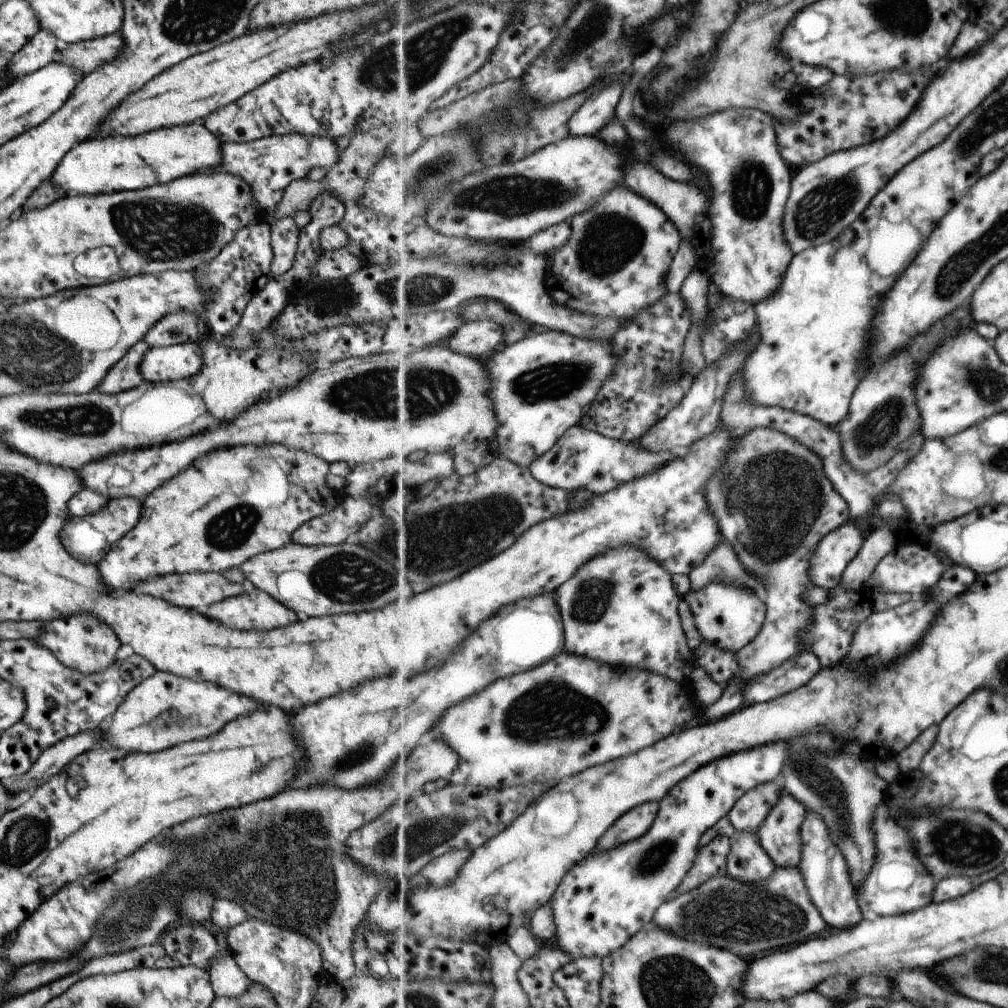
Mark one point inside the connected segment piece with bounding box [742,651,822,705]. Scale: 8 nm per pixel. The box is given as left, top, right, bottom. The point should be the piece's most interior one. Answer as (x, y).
(796, 672)

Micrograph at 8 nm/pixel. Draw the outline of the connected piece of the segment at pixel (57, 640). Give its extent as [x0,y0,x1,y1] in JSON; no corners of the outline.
[35,613,120,675]

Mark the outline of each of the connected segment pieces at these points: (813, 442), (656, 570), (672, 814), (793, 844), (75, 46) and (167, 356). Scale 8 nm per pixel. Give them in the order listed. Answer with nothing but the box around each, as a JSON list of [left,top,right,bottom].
[[721,366,916,522],[555,546,698,682],[549,741,795,961],[760,791,808,868],[55,32,122,73],[138,341,203,383]]

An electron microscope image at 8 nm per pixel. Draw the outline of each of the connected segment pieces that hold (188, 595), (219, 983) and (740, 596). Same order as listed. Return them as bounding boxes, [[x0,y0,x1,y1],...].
[[135,573,244,613],[207,955,252,998],[683,583,766,653]]

